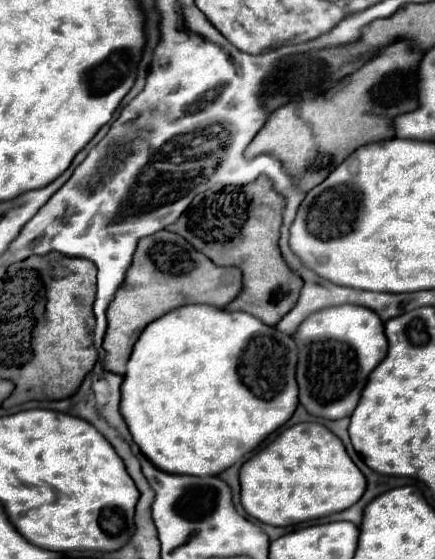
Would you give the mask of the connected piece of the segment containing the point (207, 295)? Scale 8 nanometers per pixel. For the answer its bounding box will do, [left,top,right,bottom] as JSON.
[103,231,243,375]

